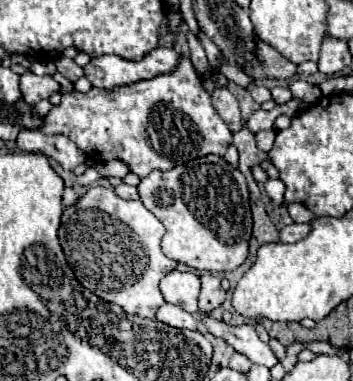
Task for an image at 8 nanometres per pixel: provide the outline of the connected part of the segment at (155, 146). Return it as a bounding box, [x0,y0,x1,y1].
[40,56,232,178]

